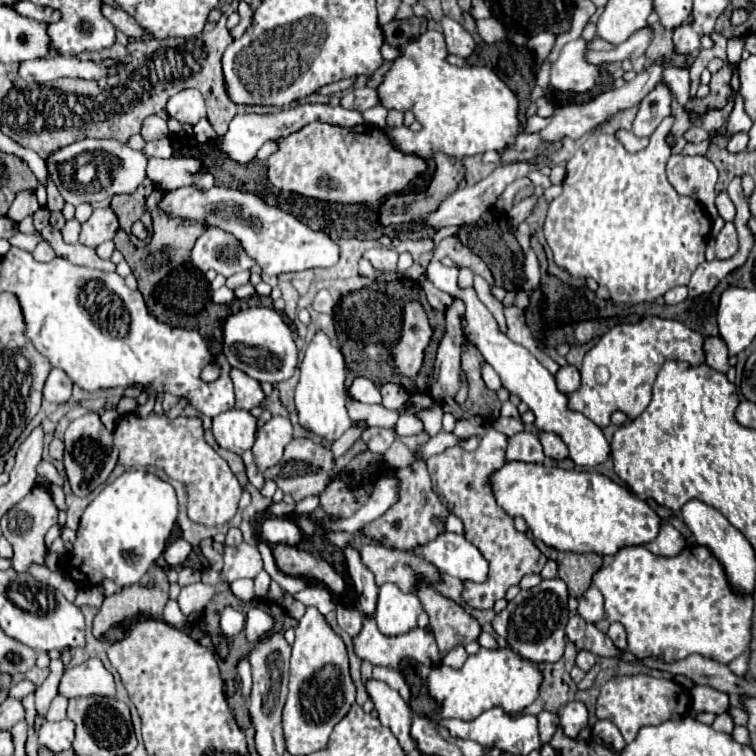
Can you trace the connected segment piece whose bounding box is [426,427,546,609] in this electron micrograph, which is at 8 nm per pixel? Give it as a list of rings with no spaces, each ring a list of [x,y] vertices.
[[[492,427],[484,439],[480,439],[476,451],[464,451],[460,445],[454,445],[426,461],[434,493],[454,515],[464,521],[464,537],[474,543],[490,563],[490,577],[486,583],[464,583],[464,599],[476,609],[492,609],[492,605],[504,597],[510,585],[518,585],[524,575],[540,573],[546,565],[546,557],[540,553],[540,549],[532,543],[532,539],[516,531],[514,519],[506,515],[502,507],[498,507],[492,495],[490,475],[506,463],[506,445],[508,437]]]

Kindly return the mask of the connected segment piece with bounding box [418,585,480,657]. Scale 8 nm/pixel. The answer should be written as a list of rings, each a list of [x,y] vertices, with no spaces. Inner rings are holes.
[[[428,585],[418,587],[418,597],[424,605],[424,611],[430,615],[430,629],[436,635],[440,655],[444,657],[456,645],[468,645],[480,635],[480,625],[470,617],[460,605],[450,599],[444,599],[436,589]]]

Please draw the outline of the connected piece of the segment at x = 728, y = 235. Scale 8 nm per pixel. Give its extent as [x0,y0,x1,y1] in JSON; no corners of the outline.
[716,223,738,259]

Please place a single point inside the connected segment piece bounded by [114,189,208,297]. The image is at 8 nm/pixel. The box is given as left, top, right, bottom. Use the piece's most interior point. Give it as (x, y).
(174, 237)

